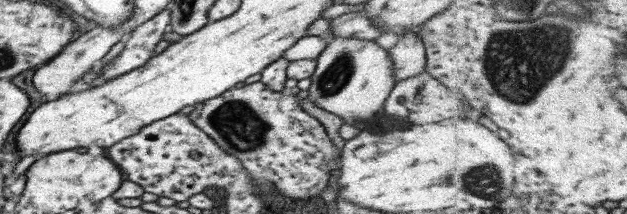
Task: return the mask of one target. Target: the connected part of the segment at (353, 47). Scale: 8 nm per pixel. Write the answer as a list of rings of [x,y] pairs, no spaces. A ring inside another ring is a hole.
[[[334,38],[329,42],[316,58],[316,68],[309,78],[311,83],[306,98],[359,130],[365,128],[370,118],[384,112],[384,100],[395,83],[388,51],[374,41],[358,38]]]

